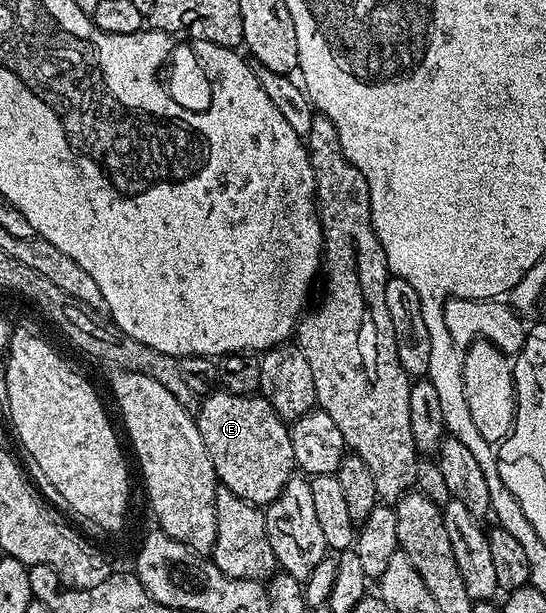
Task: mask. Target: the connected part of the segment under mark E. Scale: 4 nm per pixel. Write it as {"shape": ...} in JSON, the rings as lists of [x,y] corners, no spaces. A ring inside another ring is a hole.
{"shape":[[[218,389],[216,392],[208,395],[202,401],[201,411],[195,415],[195,421],[199,428],[199,436],[203,436],[203,444],[207,448],[207,452],[211,456],[211,464],[217,467],[217,480],[224,489],[229,490],[235,496],[239,496],[242,500],[250,502],[253,506],[266,507],[270,502],[274,502],[279,496],[279,492],[283,492],[283,488],[289,483],[289,479],[295,474],[295,452],[292,451],[292,436],[290,427],[287,422],[279,417],[275,408],[268,403],[262,396],[257,394],[231,394],[227,390]]]}

